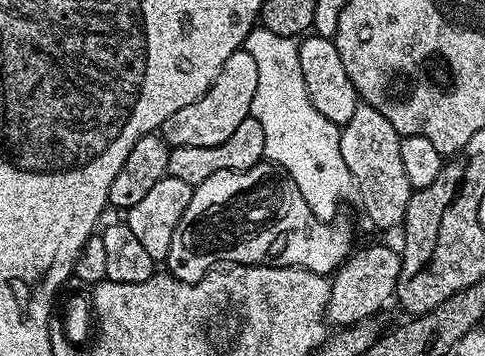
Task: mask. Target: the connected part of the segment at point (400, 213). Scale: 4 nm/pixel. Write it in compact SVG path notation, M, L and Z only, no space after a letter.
M365 104L358 105L356 112L352 112L352 118L340 129L340 156L344 156L344 164L356 194L358 190L358 198L362 201L362 210L367 220L382 230L397 231L406 221L406 209L412 193L400 156L402 138L396 128L388 124L385 116L380 116L376 108Z

